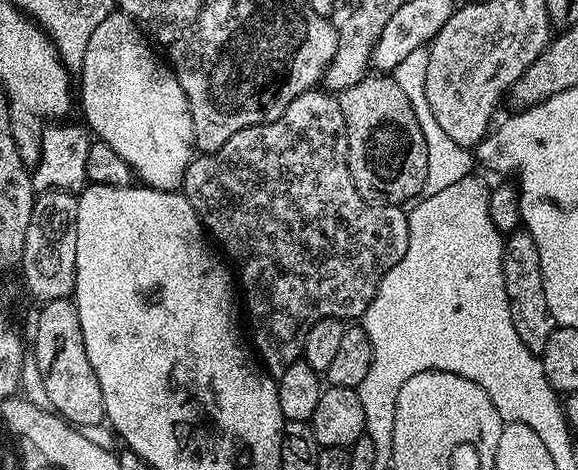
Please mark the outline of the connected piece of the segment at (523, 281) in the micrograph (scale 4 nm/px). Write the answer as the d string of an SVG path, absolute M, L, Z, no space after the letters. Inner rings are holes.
M521 227L515 233L507 234L502 255L502 274L505 276L506 299L509 301L510 319L518 339L526 343L531 353L539 354L550 339L554 322L550 307L546 303L546 287L542 287L542 267L538 259L538 247L527 229Z

